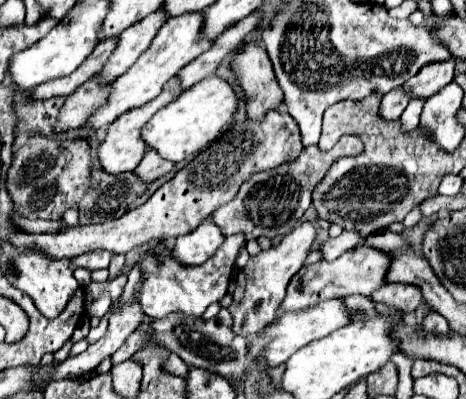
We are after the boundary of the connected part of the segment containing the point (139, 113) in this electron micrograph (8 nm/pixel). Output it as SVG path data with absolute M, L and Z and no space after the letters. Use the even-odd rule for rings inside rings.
M174 76L172 80L168 80L168 84L164 86L162 94L156 100L152 100L152 102L148 102L144 106L132 108L132 110L124 112L124 116L120 116L116 122L112 122L110 128L108 128L108 132L106 132L106 138L102 140L100 150L98 150L98 158L100 158L102 168L106 168L106 172L112 172L112 174L134 170L140 164L140 160L144 158L144 152L148 150L146 142L142 140L142 128L144 128L144 124L156 114L156 110L164 108L166 104L170 104L172 100L176 100L180 94L182 94L182 86L180 86L178 76Z

